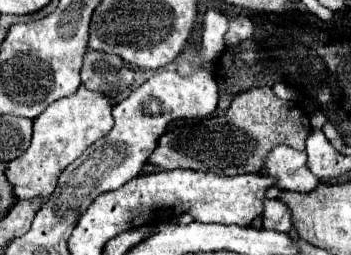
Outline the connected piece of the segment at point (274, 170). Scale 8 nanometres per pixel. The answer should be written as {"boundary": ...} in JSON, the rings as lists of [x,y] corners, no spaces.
{"boundary":[[[275,146],[271,150],[263,172],[275,178],[283,190],[311,192],[319,184],[319,178],[307,170],[307,154],[287,146]]]}

